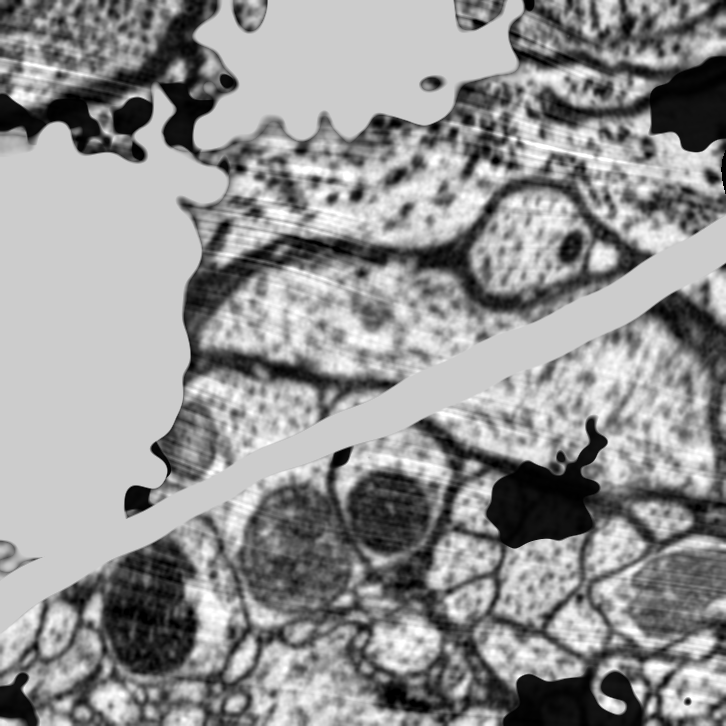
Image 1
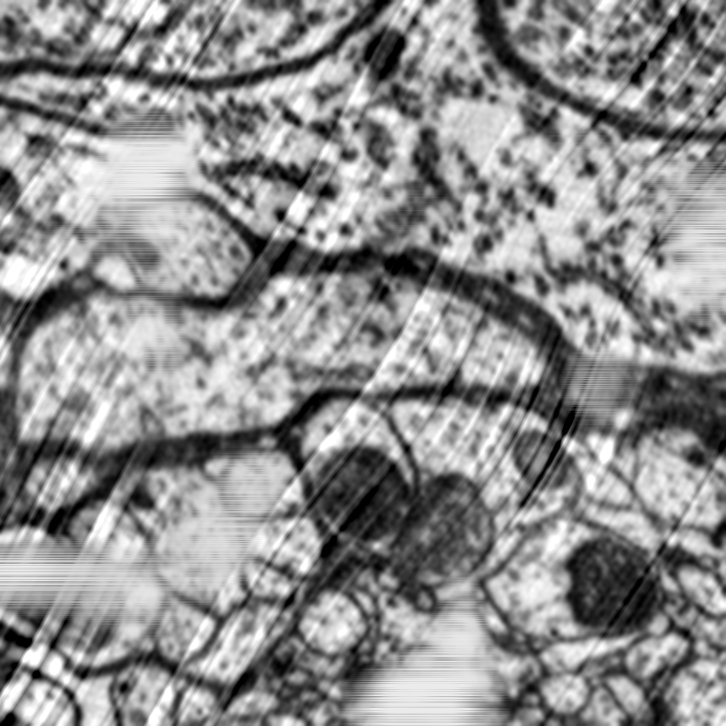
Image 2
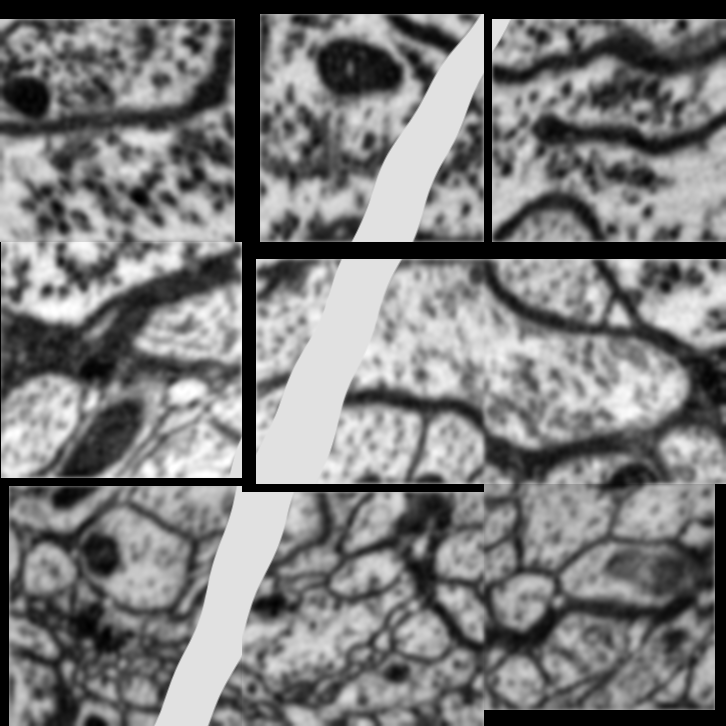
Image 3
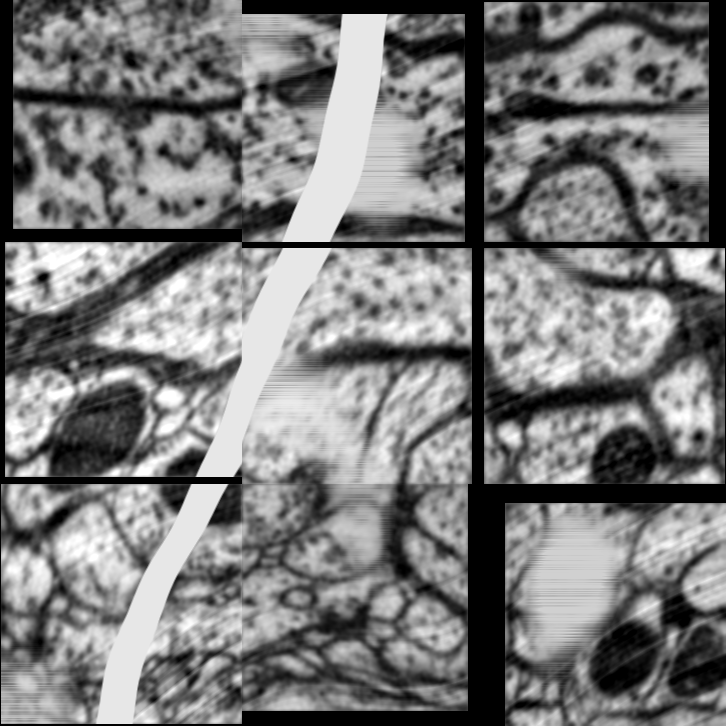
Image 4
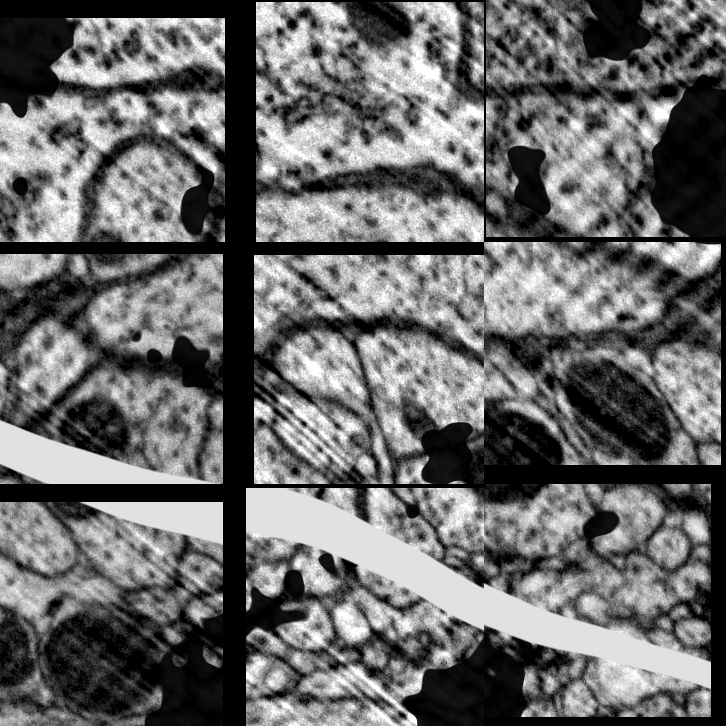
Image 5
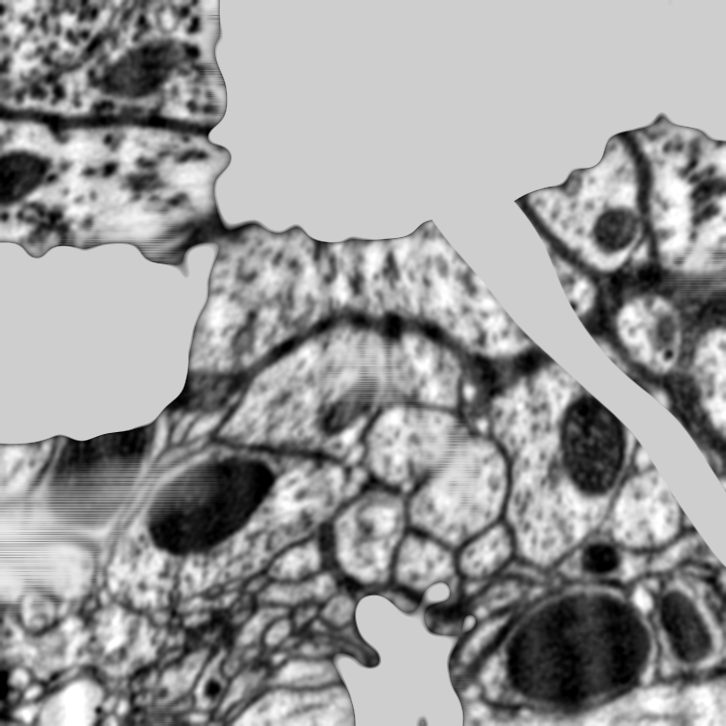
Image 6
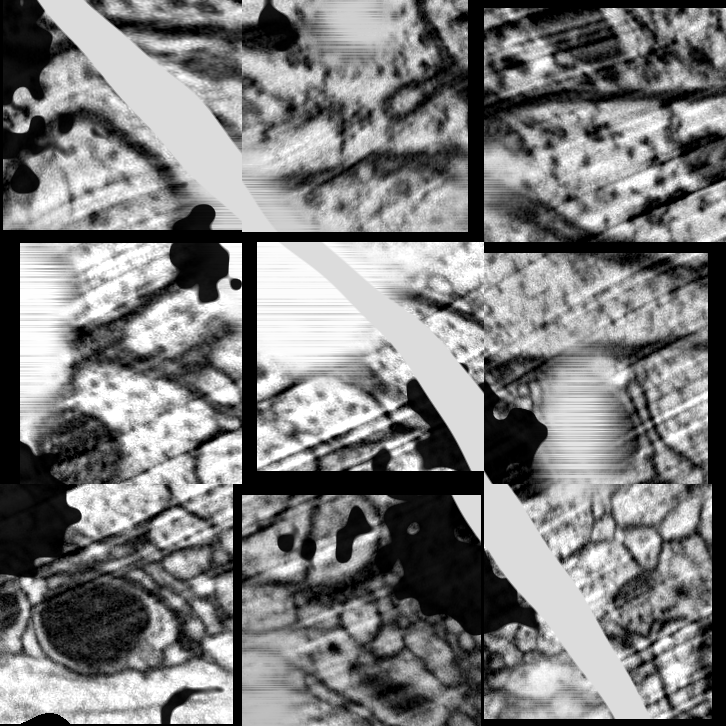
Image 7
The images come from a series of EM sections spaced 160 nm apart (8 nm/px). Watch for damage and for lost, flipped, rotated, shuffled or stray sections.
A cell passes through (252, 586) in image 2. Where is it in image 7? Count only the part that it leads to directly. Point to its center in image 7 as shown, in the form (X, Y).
(174, 531)

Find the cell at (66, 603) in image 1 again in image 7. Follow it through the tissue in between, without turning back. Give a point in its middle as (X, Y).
(644, 546)

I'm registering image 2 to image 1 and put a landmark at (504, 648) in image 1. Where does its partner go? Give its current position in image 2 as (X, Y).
(244, 650)

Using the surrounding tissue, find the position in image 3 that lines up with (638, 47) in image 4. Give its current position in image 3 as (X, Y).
(636, 58)

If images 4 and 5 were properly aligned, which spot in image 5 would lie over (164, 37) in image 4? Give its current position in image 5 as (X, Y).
(533, 21)

